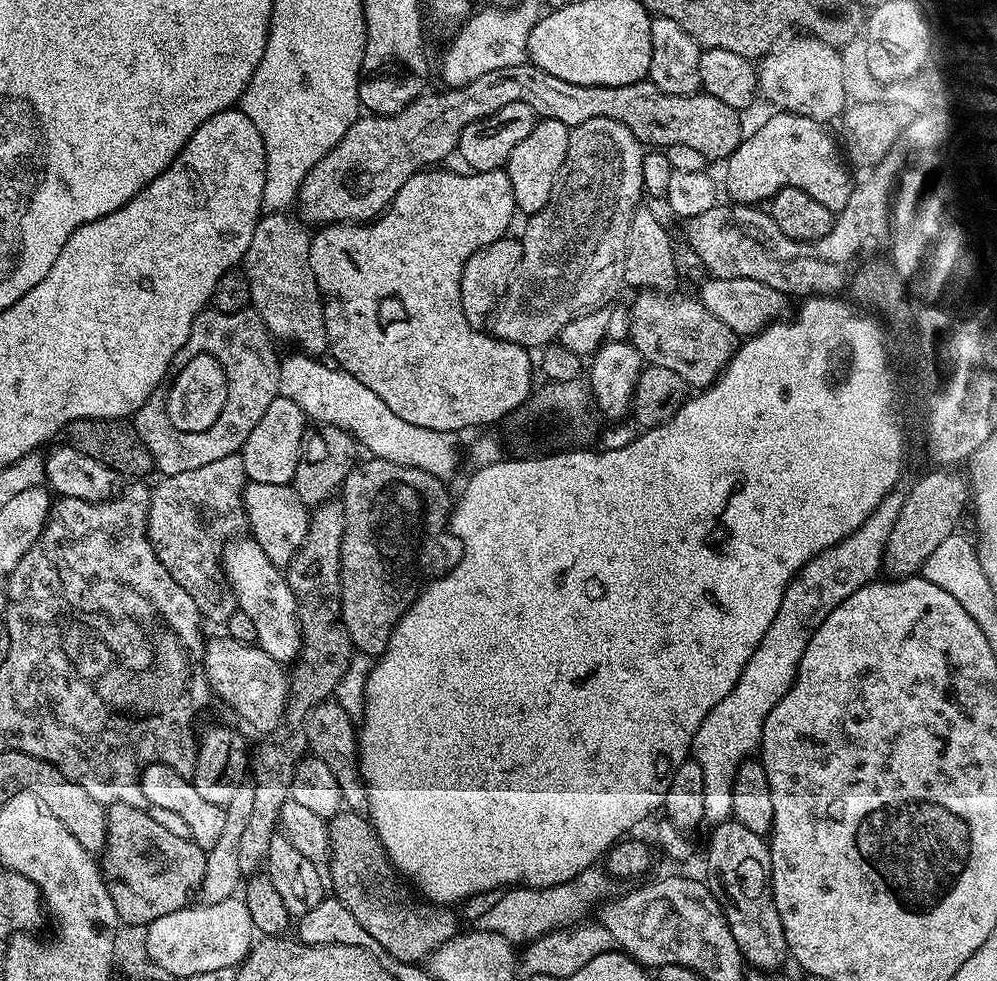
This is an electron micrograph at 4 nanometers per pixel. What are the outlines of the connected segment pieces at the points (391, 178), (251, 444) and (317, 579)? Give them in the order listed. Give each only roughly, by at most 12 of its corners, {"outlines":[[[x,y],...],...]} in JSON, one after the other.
{"outlines":[[[525,62],[357,116],[306,174],[308,226],[362,224],[510,102],[570,130],[614,118],[727,161],[741,113],[707,94],[562,82]],[[279,395],[240,448],[243,475],[291,484],[306,417]],[[344,501],[315,505],[286,569],[300,619],[283,727],[250,752],[241,877],[268,863],[308,752],[304,719],[354,655],[340,617]]]}

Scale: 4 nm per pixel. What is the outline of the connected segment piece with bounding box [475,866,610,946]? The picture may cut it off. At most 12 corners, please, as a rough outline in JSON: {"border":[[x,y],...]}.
{"border":[[596,866],[553,888],[509,887],[481,932],[527,946],[609,899]]}

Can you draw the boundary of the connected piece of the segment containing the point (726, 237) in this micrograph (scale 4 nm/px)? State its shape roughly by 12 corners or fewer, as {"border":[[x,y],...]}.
{"border":[[902,154],[853,185],[818,239],[765,209],[717,204],[686,242],[714,278],[785,297],[845,291],[891,231]]}

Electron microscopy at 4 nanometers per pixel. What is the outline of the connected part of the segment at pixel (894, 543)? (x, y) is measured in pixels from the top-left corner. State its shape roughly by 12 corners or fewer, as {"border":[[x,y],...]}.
{"border":[[940,466],[909,492],[882,546],[915,576],[959,528],[970,484]]}

